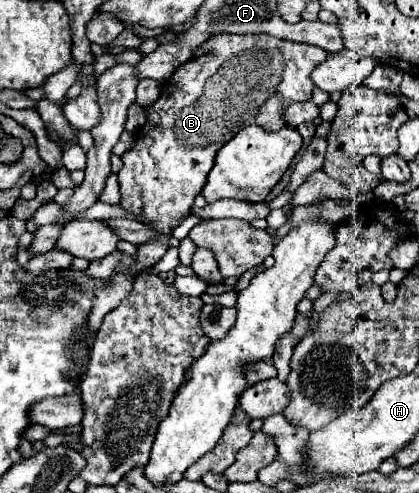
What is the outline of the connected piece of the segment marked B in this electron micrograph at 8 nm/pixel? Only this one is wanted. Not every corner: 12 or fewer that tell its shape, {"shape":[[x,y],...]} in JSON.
{"shape":[[218,34],[146,108],[120,208],[160,234],[96,292],[82,352],[170,246],[220,146],[282,130],[322,48]]}

